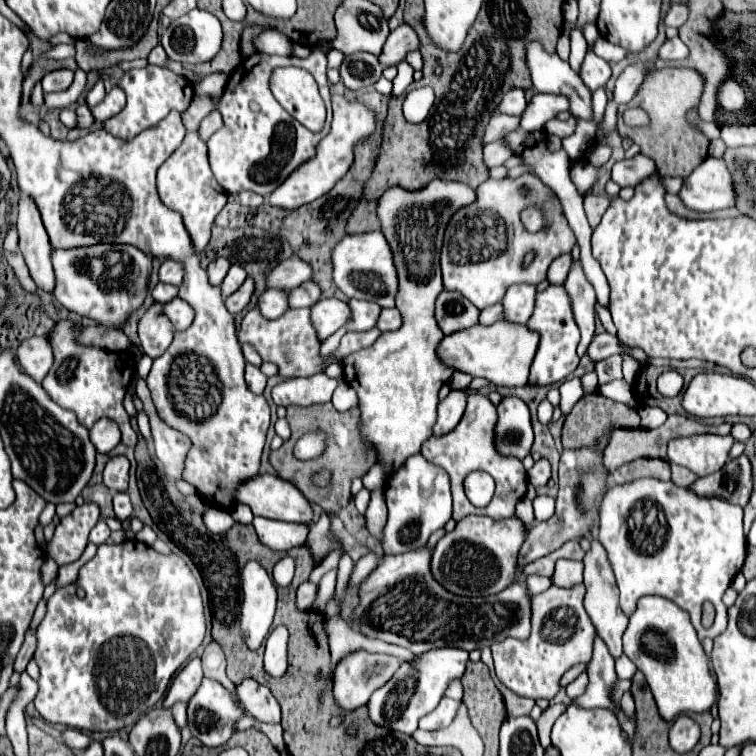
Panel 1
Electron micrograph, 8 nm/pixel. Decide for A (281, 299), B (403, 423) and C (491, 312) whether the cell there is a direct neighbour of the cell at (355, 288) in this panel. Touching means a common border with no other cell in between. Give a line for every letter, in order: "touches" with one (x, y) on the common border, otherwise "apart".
A: apart
B: touches (394, 264)
C: apart

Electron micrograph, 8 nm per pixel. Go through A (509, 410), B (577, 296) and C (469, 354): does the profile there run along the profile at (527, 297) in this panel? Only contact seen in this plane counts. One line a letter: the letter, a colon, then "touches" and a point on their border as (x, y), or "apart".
A: apart
B: apart
C: touches (514, 321)

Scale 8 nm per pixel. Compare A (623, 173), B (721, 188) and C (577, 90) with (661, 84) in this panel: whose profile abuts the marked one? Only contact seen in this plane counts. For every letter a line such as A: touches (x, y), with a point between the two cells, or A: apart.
A: touches (651, 159)
B: touches (696, 167)
C: apart

